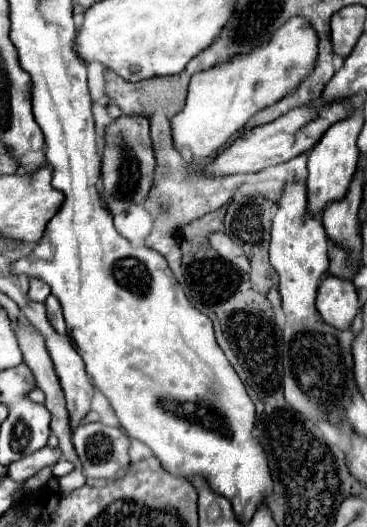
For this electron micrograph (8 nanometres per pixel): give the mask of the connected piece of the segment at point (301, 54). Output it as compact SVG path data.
M297 16L287 20L267 44L253 48L253 52L239 54L225 64L195 74L189 84L185 108L171 120L175 146L189 146L195 160L215 154L255 112L279 102L299 86L303 76L315 66L317 44L311 24Z

